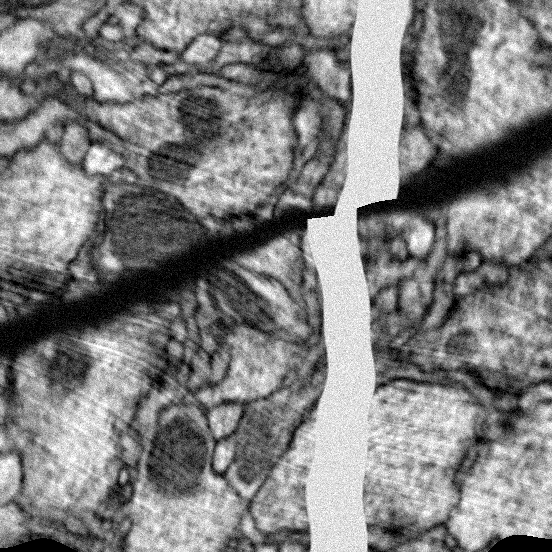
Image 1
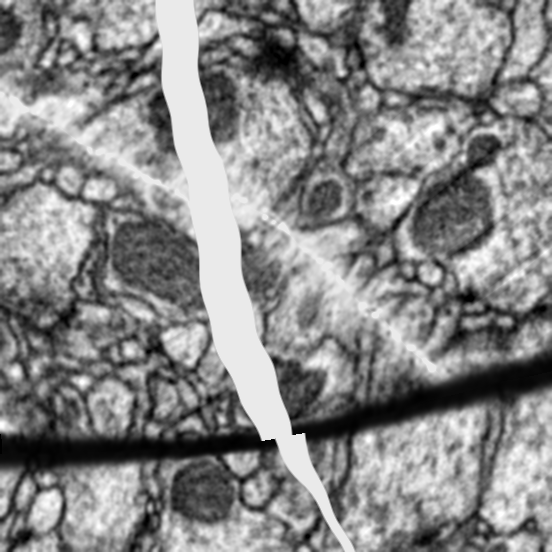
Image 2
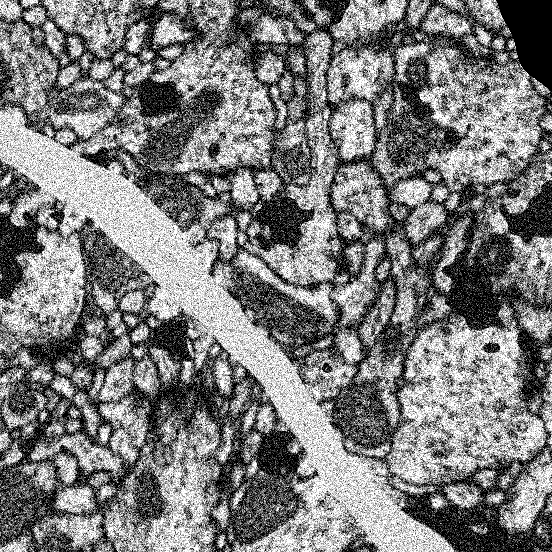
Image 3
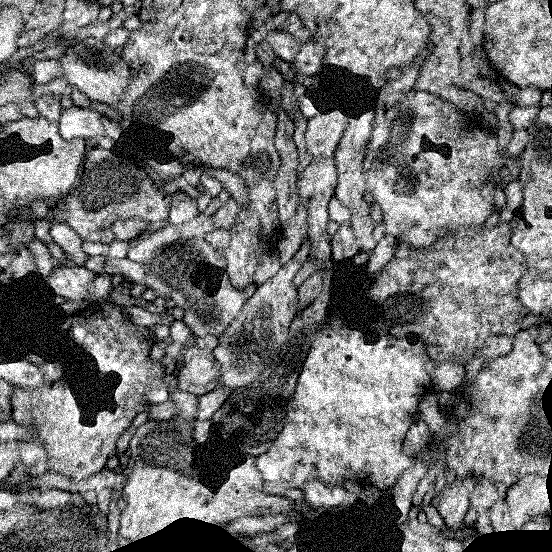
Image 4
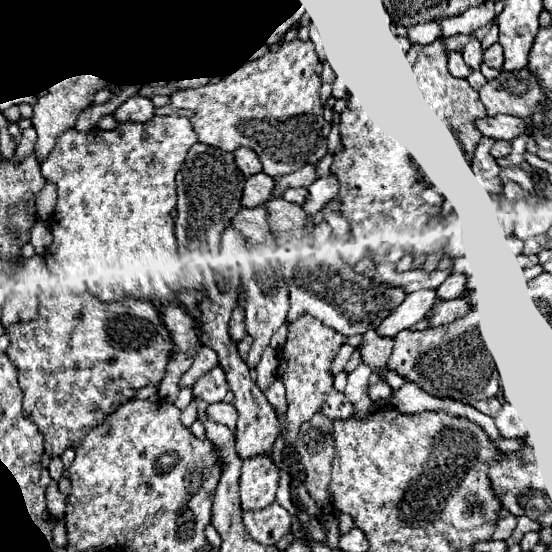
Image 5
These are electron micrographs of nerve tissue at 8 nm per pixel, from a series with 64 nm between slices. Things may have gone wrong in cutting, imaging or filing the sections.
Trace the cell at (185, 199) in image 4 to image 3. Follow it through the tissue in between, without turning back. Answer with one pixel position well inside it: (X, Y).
(225, 229)

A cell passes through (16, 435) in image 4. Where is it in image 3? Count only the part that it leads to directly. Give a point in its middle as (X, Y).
(105, 551)

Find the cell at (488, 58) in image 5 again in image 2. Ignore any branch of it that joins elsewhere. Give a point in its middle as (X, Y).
(23, 497)

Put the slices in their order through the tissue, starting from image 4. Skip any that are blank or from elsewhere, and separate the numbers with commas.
4, 5, 3, 1, 2

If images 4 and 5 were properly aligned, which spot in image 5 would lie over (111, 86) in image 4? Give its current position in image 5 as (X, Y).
(498, 474)

